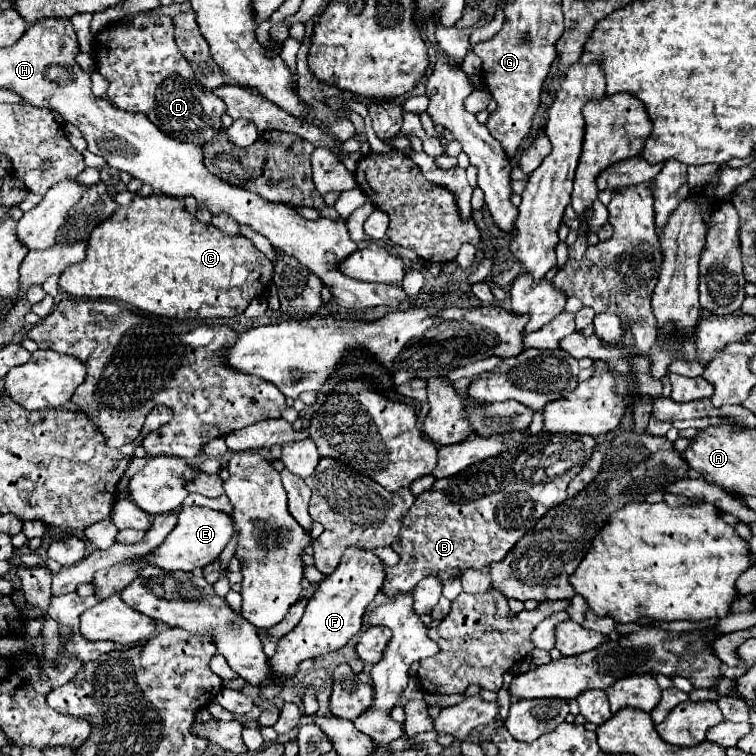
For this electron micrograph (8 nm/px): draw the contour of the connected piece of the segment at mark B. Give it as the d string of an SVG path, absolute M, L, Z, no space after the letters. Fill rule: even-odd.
M538 432L534 436L530 434L526 444L518 444L518 448L502 452L502 456L472 464L452 478L436 480L432 490L420 494L404 516L398 540L392 544L402 560L396 566L384 566L384 592L390 598L400 592L412 592L416 584L430 574L444 582L462 576L468 568L488 572L490 564L504 560L506 552L510 552L550 508L566 500L566 486L586 466L594 446L592 436ZM518 454L528 454L528 460L520 458L520 476L514 472ZM498 464L504 470L500 484Z

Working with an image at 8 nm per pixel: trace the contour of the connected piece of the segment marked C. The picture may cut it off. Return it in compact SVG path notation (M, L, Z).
M154 192L150 196L136 194L128 206L118 206L110 220L98 224L90 234L86 258L60 276L60 286L76 298L122 300L144 312L168 318L232 318L242 314L270 286L270 278L264 274L272 274L272 264L248 238L242 234L228 236L212 224L200 222L186 210L182 200Z

